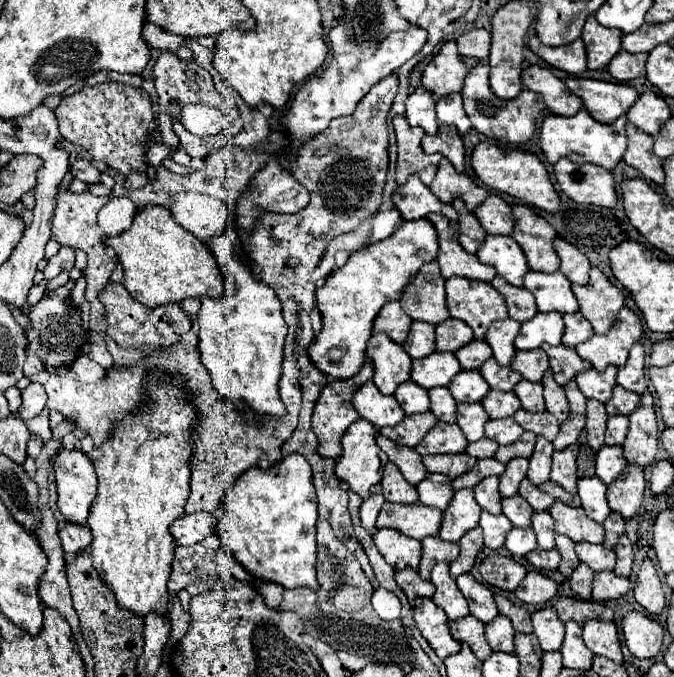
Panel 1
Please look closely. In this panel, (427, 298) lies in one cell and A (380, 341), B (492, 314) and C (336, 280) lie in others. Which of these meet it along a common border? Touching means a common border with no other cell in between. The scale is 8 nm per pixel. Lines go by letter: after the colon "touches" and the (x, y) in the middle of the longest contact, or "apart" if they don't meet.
A: apart
B: touches (446, 298)
C: touches (414, 277)

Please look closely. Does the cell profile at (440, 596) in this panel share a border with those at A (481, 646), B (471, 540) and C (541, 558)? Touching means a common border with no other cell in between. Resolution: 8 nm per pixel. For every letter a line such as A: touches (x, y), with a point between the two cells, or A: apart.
A: touches (459, 618)
B: touches (450, 573)
C: apart

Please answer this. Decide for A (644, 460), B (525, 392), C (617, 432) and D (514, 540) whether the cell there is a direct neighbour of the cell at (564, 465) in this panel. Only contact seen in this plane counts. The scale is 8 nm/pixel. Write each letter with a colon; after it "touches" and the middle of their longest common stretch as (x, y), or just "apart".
A: apart
B: apart
C: apart
D: apart

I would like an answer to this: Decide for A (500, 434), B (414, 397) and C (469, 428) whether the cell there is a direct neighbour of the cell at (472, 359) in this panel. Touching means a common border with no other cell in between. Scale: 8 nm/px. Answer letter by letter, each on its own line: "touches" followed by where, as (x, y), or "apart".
A: apart
B: apart
C: apart

